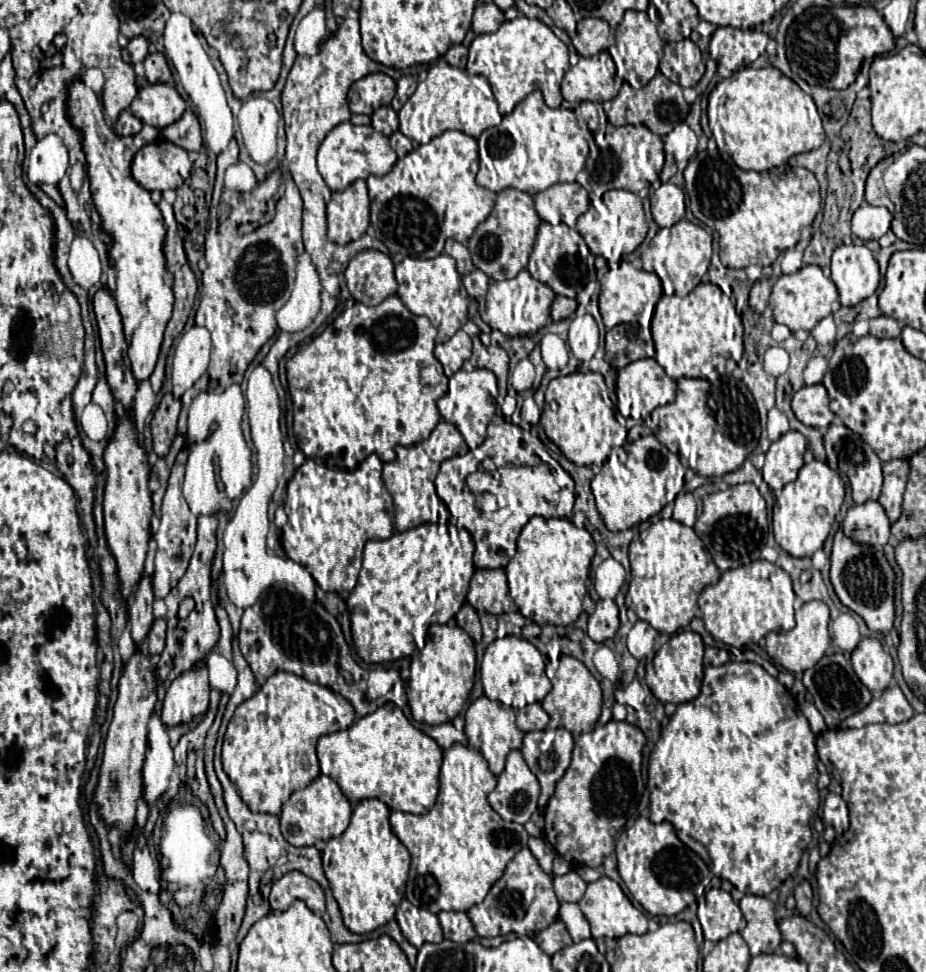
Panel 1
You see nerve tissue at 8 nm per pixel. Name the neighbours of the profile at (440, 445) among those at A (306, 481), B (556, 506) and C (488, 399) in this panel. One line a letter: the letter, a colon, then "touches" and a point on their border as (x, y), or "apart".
A: touches (389, 495)
B: touches (435, 485)
C: touches (458, 430)

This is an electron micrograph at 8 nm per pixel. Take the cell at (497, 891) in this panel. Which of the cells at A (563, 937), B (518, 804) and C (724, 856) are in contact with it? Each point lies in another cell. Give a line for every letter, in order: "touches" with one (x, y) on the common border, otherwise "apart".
A: touches (546, 927)
B: apart
C: apart

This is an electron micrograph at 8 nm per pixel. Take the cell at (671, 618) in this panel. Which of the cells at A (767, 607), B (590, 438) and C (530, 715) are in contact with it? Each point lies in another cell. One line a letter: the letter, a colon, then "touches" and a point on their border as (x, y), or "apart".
A: touches (701, 591)
B: apart
C: apart

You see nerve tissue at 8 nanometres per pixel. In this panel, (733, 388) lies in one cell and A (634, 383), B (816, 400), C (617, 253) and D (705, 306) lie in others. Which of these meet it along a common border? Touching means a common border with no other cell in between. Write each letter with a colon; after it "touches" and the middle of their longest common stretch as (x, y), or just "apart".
A: touches (666, 403)
B: apart
C: apart
D: touches (705, 378)

